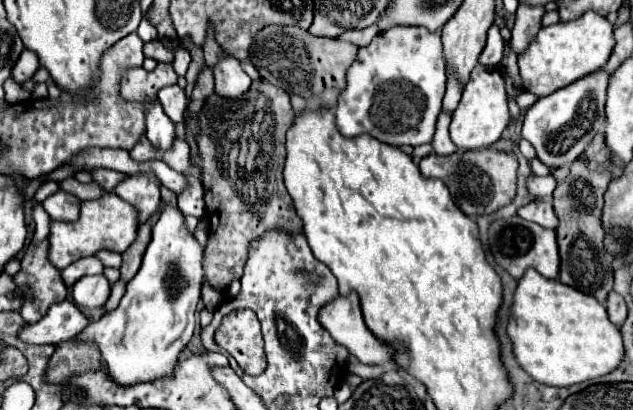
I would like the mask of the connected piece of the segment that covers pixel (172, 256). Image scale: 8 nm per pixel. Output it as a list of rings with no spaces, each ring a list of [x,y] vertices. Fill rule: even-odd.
[[[166,201],[156,225],[152,227],[152,241],[148,243],[148,249],[144,253],[142,267],[134,275],[134,279],[126,285],[126,295],[122,297],[120,305],[114,311],[106,313],[100,321],[90,323],[78,337],[74,337],[74,341],[96,343],[112,379],[120,385],[134,385],[142,381],[170,377],[178,361],[178,355],[192,339],[196,327],[194,317],[196,305],[202,299],[202,285],[204,285],[204,247],[186,229],[184,213]]]

